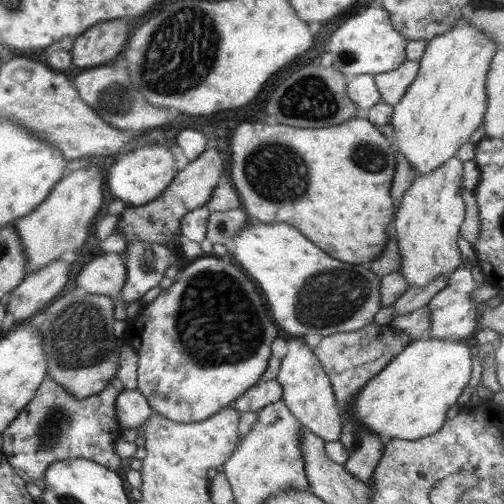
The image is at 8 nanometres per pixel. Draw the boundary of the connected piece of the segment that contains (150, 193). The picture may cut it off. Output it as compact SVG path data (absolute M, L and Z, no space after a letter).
M159 145L142 146L130 152L120 153L112 159L108 170L108 190L126 205L140 206L159 197L172 183L176 174L176 159L169 148Z

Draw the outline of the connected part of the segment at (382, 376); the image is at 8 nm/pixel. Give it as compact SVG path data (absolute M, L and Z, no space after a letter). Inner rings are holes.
M419 338L397 354L378 374L373 375L360 394L351 402L351 416L377 434L382 440L392 438L402 440L418 440L438 432L448 418L446 412L457 405L462 391L468 385L472 372L472 354L470 347L460 341Z

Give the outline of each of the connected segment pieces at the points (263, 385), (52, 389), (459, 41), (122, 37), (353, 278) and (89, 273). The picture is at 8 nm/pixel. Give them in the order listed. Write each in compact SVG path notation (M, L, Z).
M277 379L268 381L259 381L252 386L243 395L240 395L232 405L239 412L258 412L267 404L272 404L282 398L282 385Z
M50 376L44 378L33 399L20 411L20 414L2 432L2 453L16 469L25 482L41 481L48 465L67 458L83 458L104 465L117 471L122 466L122 459L114 452L114 441L121 437L122 427L116 418L116 397L122 392L123 384L118 377L99 393L84 398L75 398L62 385L52 381Z
M461 21L448 32L435 36L427 45L419 60L419 71L402 100L394 105L392 128L396 139L396 151L407 159L416 176L440 169L447 160L457 156L464 143L468 143L474 131L483 123L488 108L485 80L492 57L500 44L494 42L474 24Z
M124 20L100 22L88 28L82 36L76 38L70 50L74 66L102 67L122 50L122 46L126 46L128 30L130 28Z
M246 223L238 231L238 236L232 238L230 254L233 261L264 290L273 322L288 334L328 336L352 332L372 323L374 315L382 308L380 278L367 264L342 264L330 258L290 224Z
M116 253L95 257L82 267L76 278L78 288L85 288L88 294L109 296L111 300L120 300L126 279L125 259Z

